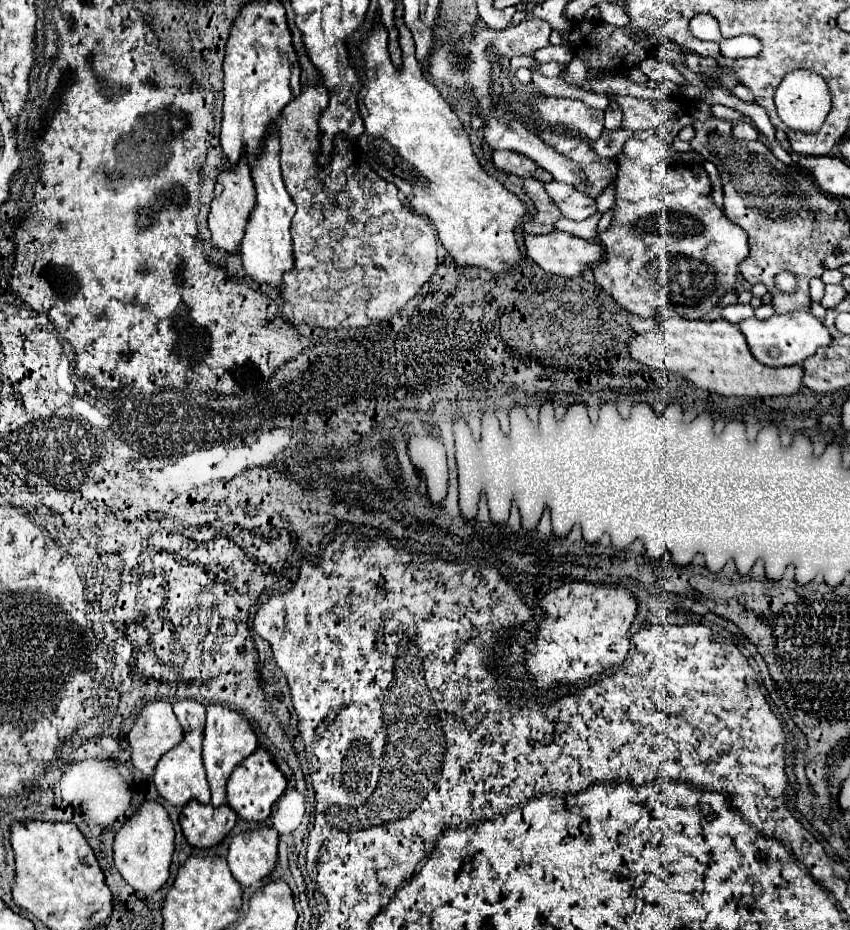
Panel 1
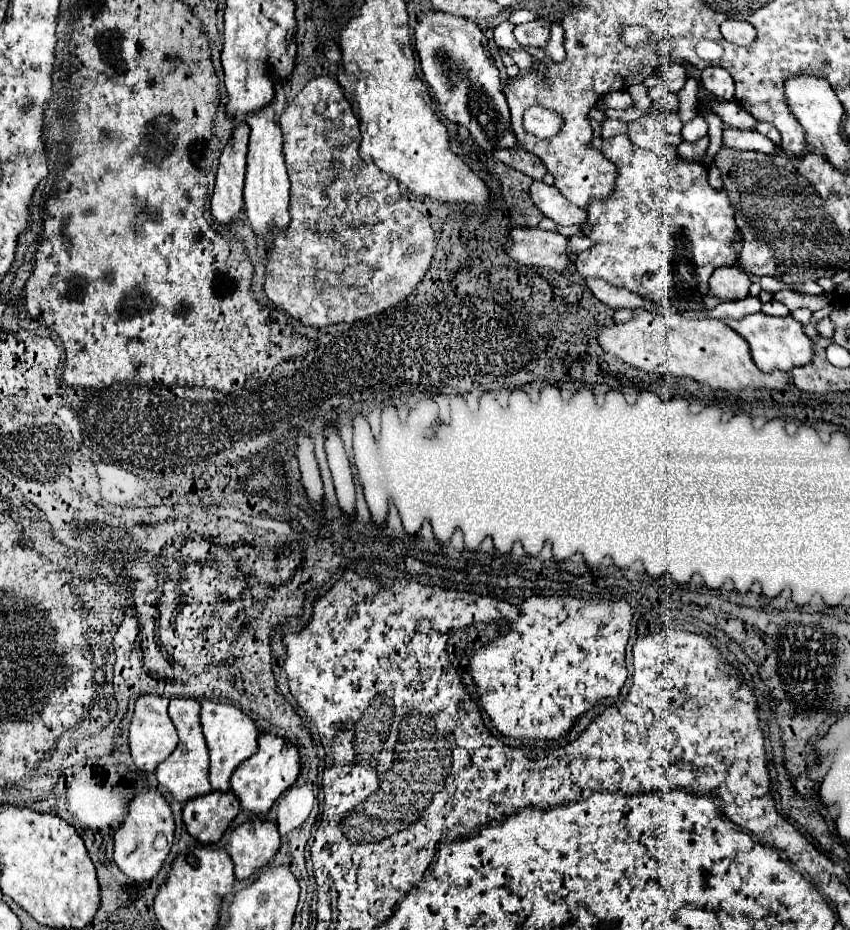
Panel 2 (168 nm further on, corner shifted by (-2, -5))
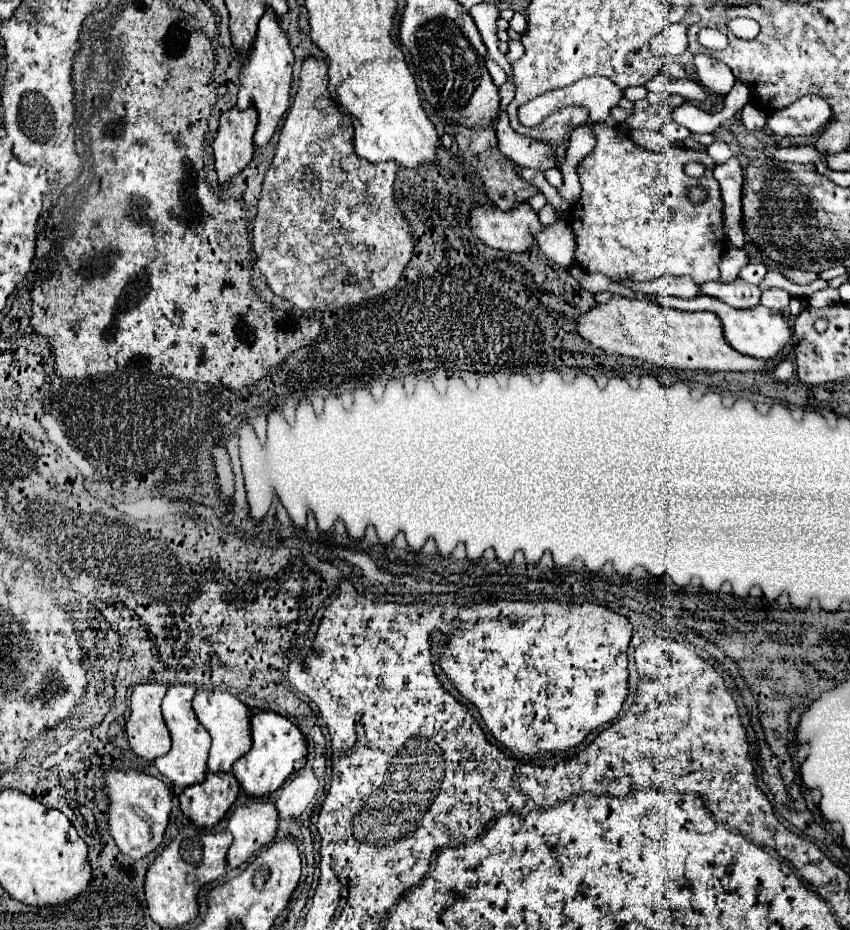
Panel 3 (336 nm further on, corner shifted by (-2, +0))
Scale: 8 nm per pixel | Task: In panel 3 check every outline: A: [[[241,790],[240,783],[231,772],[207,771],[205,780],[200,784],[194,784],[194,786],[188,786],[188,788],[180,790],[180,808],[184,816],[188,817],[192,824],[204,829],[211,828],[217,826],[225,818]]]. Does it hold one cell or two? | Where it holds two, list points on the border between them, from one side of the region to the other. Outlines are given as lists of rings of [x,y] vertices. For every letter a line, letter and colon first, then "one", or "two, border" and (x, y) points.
A: one

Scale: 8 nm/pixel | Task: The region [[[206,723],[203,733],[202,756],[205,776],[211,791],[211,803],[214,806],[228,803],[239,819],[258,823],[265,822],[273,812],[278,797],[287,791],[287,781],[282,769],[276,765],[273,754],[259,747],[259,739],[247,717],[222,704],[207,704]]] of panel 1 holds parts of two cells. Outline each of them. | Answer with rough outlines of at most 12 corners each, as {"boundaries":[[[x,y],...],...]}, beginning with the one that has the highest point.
{"boundaries":[[[207,704],[202,756],[214,806],[259,747],[247,717]],[[263,747],[234,768],[226,803],[265,822],[287,781]]]}

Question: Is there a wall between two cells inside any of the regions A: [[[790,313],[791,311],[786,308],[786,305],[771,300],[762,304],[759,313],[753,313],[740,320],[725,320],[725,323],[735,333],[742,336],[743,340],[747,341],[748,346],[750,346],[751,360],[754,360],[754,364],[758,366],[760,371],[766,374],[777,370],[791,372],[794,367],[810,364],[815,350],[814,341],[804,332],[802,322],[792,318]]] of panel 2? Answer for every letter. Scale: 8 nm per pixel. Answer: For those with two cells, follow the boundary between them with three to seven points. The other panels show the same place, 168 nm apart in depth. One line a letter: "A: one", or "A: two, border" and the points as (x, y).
A: two, border (761, 312), (773, 316), (789, 315)

